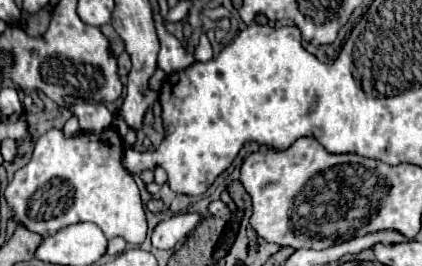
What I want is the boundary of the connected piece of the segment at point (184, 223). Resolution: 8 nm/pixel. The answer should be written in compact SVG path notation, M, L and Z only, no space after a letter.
M184 213L184 215L172 215L166 221L160 221L151 235L151 243L156 249L174 249L180 239L184 239L198 223L198 213Z

